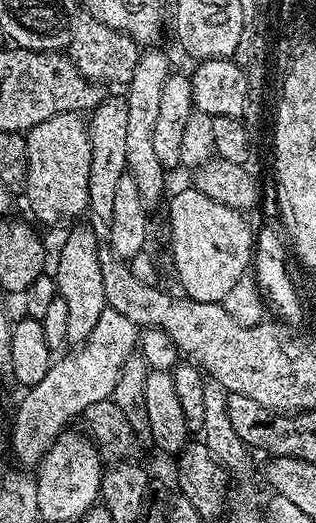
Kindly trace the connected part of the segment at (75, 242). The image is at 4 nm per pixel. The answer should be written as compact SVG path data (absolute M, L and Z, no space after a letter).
M76 225L71 235L63 242L59 250L59 263L53 269L53 277L57 287L57 296L65 300L67 310L67 341L71 344L81 344L93 332L101 312L108 309L105 300L105 288L101 285L101 266L99 251L101 238L90 225Z

